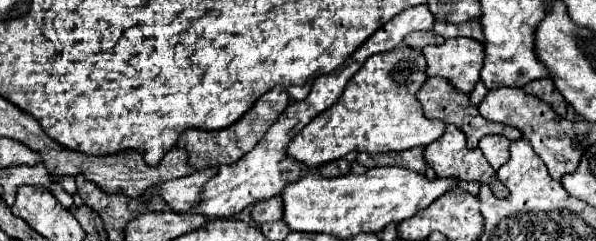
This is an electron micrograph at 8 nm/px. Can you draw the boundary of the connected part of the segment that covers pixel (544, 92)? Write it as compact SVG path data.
M547 77L547 79L533 81L533 83L527 83L523 89L525 89L529 95L533 95L533 97L541 99L543 103L551 105L559 117L565 117L567 103L563 101L563 97L559 95L559 91L555 89L555 85L553 85L553 81L551 81L549 77Z

